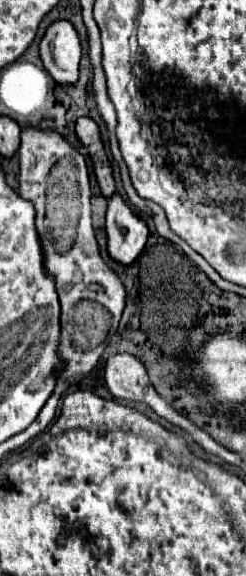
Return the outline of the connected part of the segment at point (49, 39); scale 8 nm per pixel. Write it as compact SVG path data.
M71 20L51 22L41 40L41 60L55 82L67 86L77 82L81 60L81 38Z

